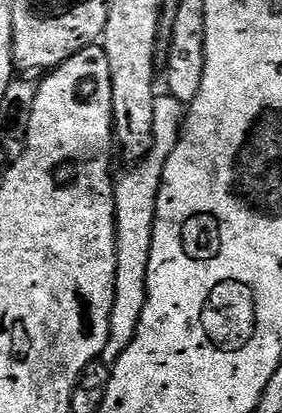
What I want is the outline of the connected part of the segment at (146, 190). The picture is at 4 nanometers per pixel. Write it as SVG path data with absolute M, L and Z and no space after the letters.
M158 94L155 98L155 142L151 154L136 161L130 172L125 172L114 183L113 201L117 219L117 269L115 270L115 302L111 310L111 326L107 346L103 346L100 359L112 366L131 346L143 306L147 302L147 262L151 254L153 227L157 217L157 195L163 182L163 170L167 158L181 137L181 126L185 123L187 106L179 98L168 94Z

